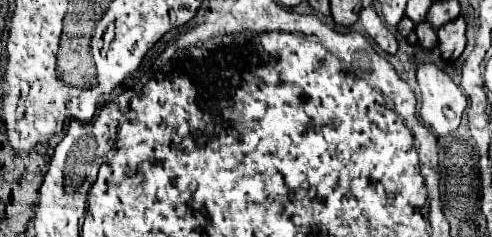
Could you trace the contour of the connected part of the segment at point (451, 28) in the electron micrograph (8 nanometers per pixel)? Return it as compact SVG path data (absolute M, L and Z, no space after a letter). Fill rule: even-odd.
M459 16L453 22L447 22L445 26L441 26L437 30L443 60L455 62L461 56L461 52L465 50L465 44L467 44L465 28L467 28L467 22L465 22L463 16Z

